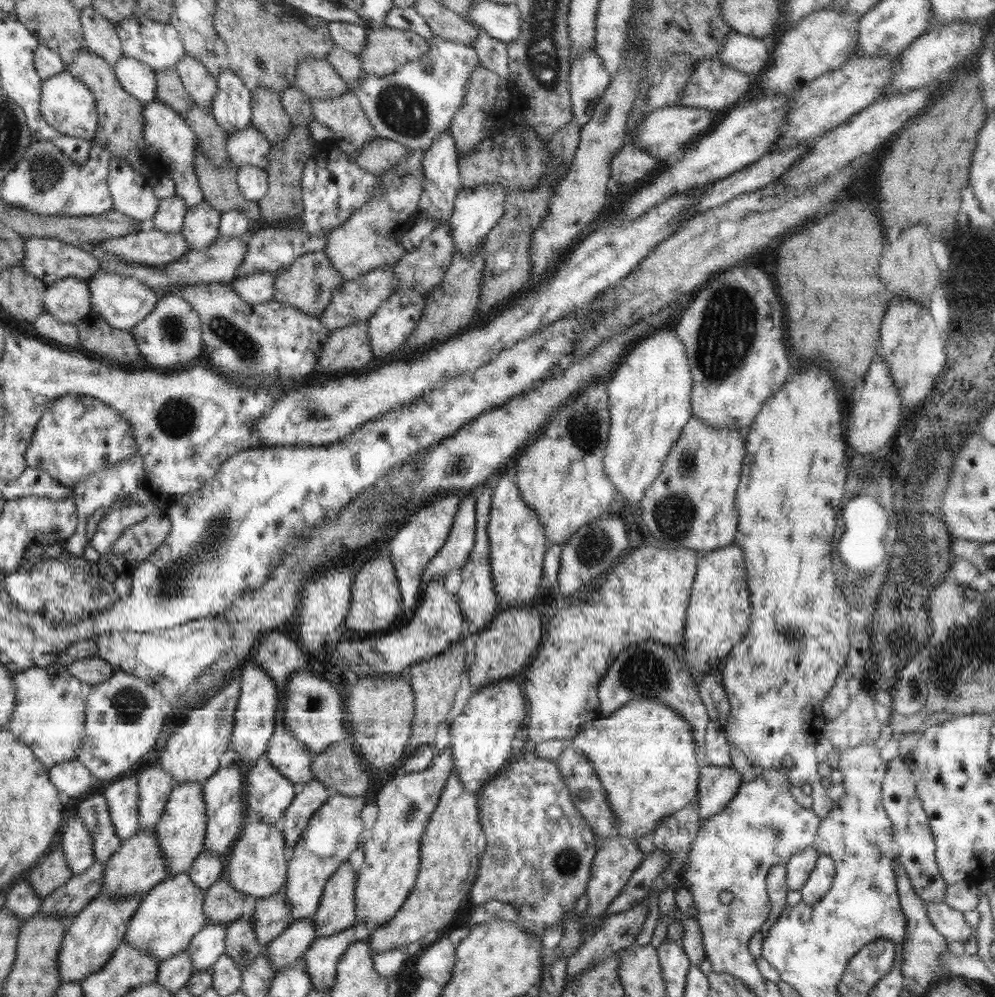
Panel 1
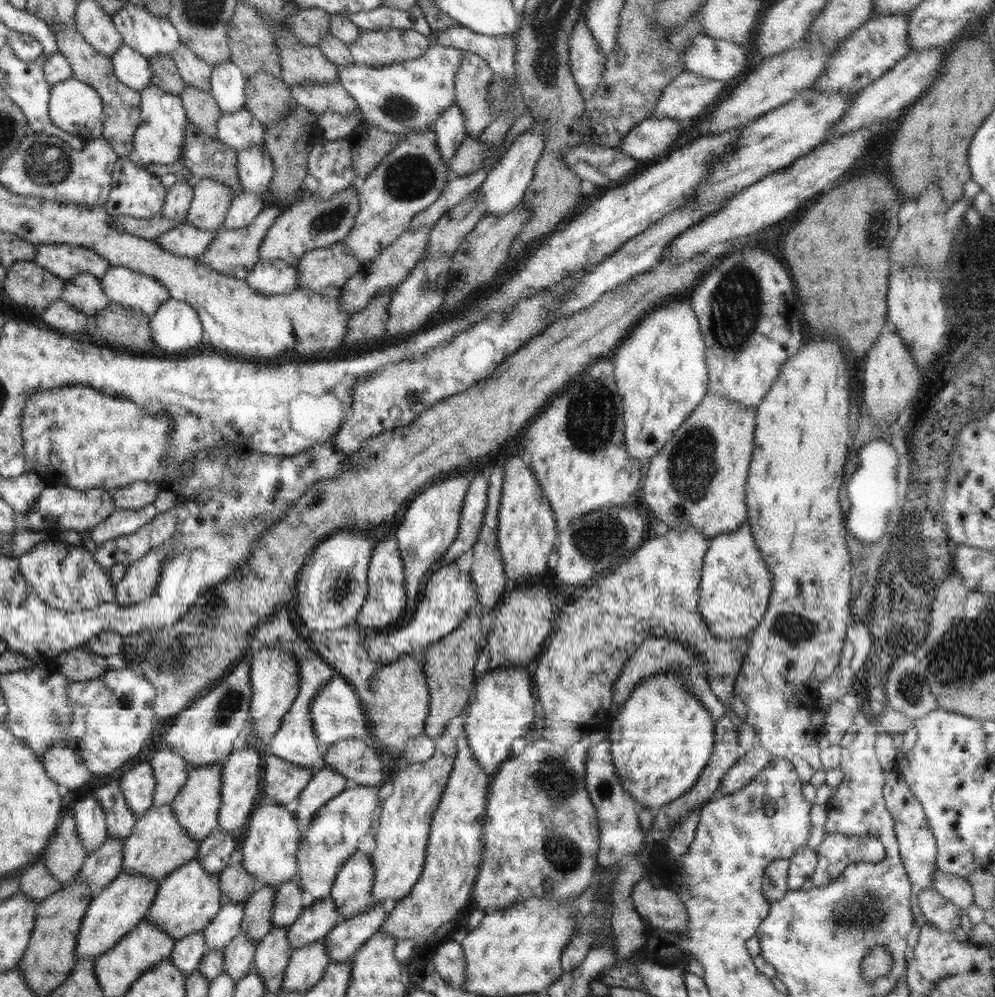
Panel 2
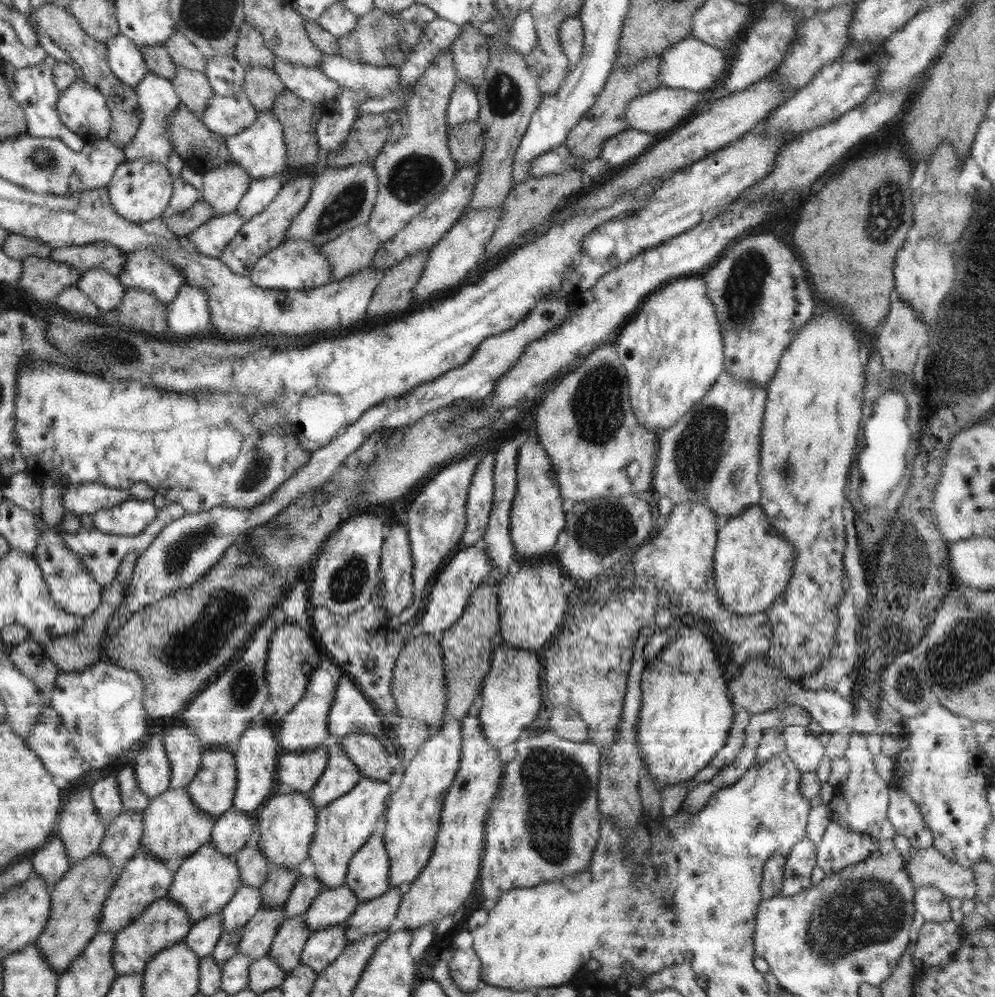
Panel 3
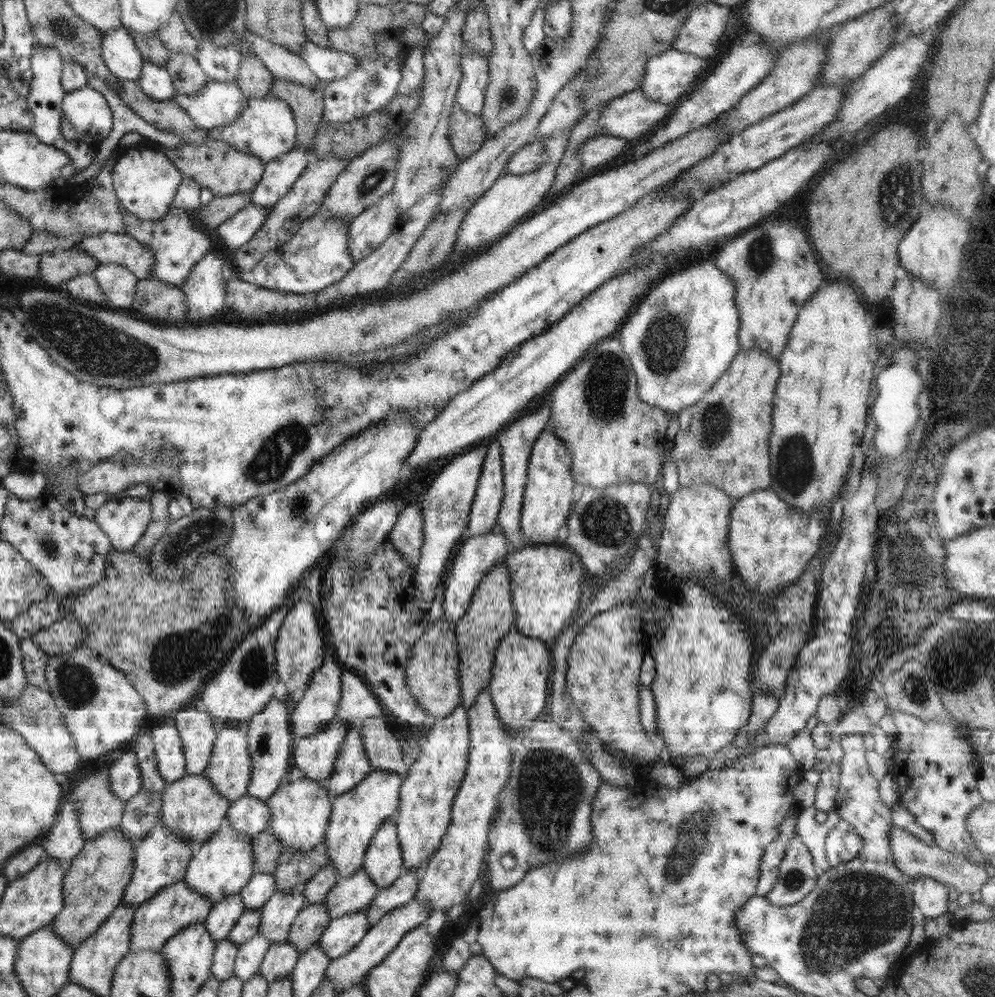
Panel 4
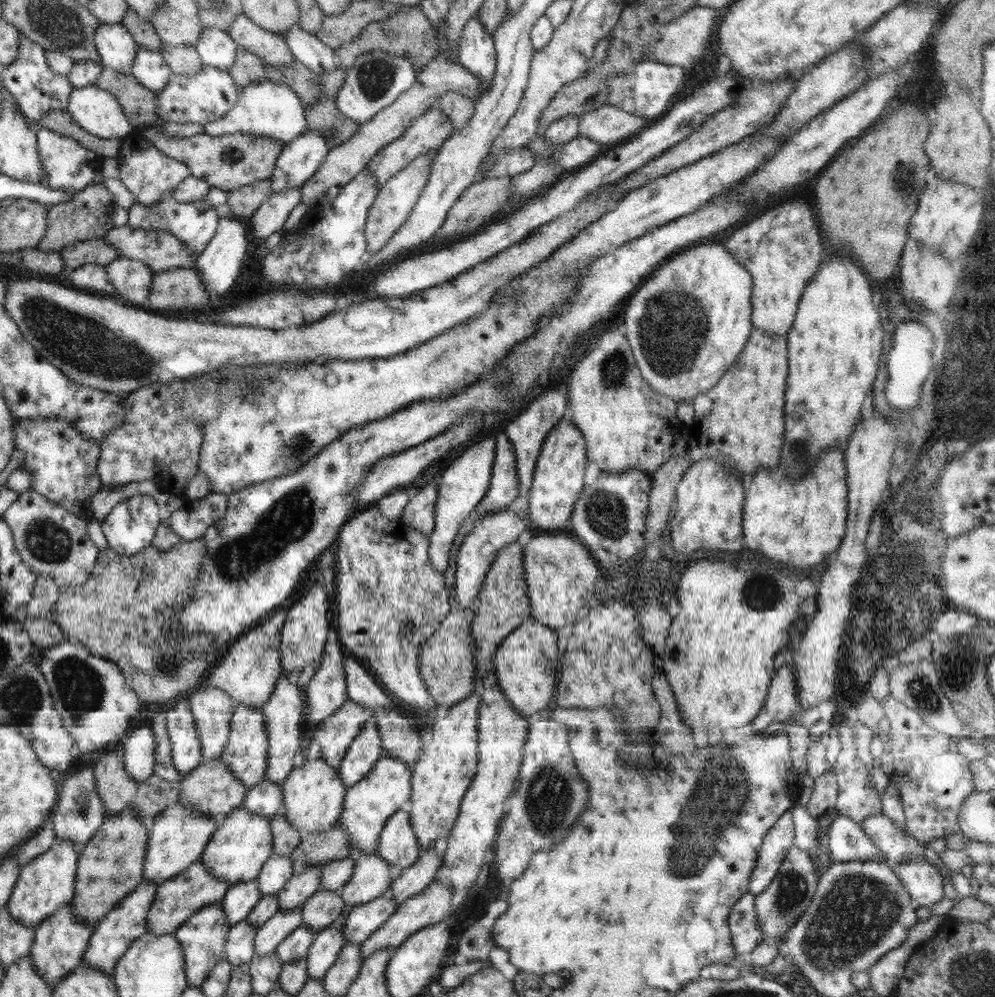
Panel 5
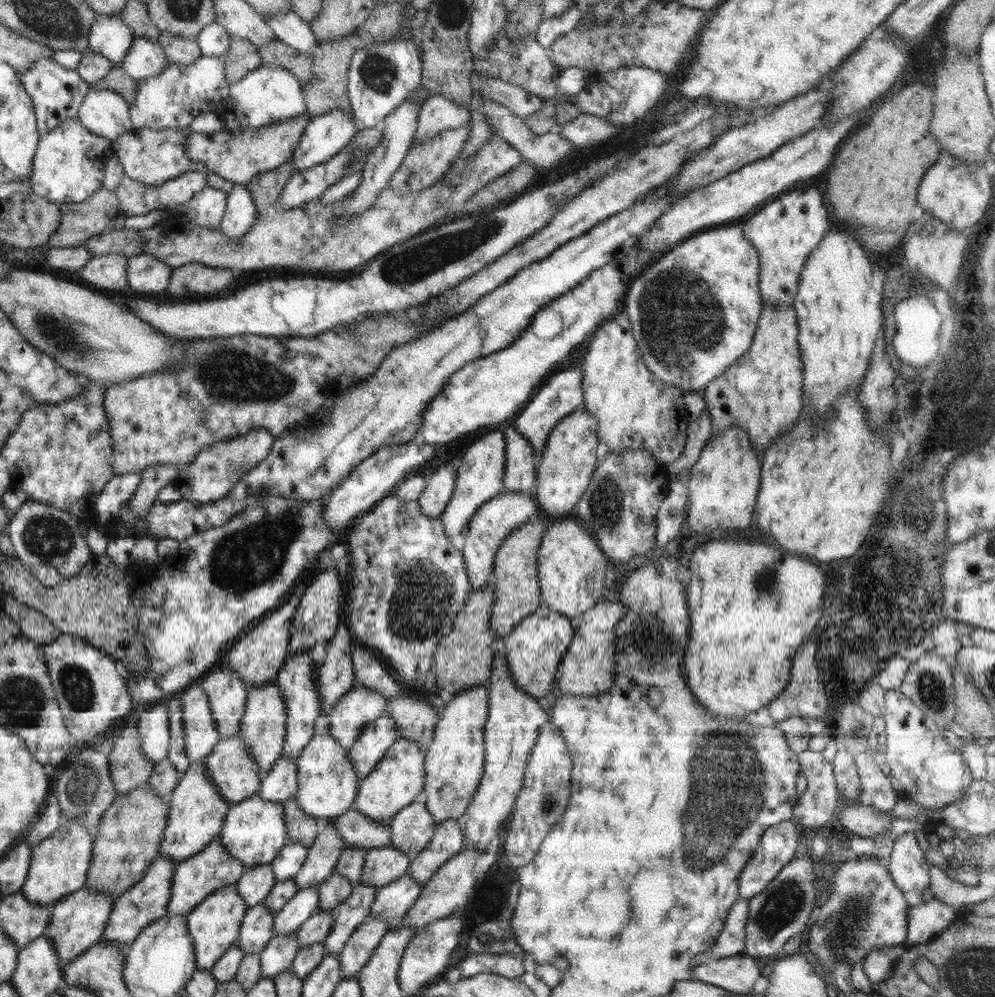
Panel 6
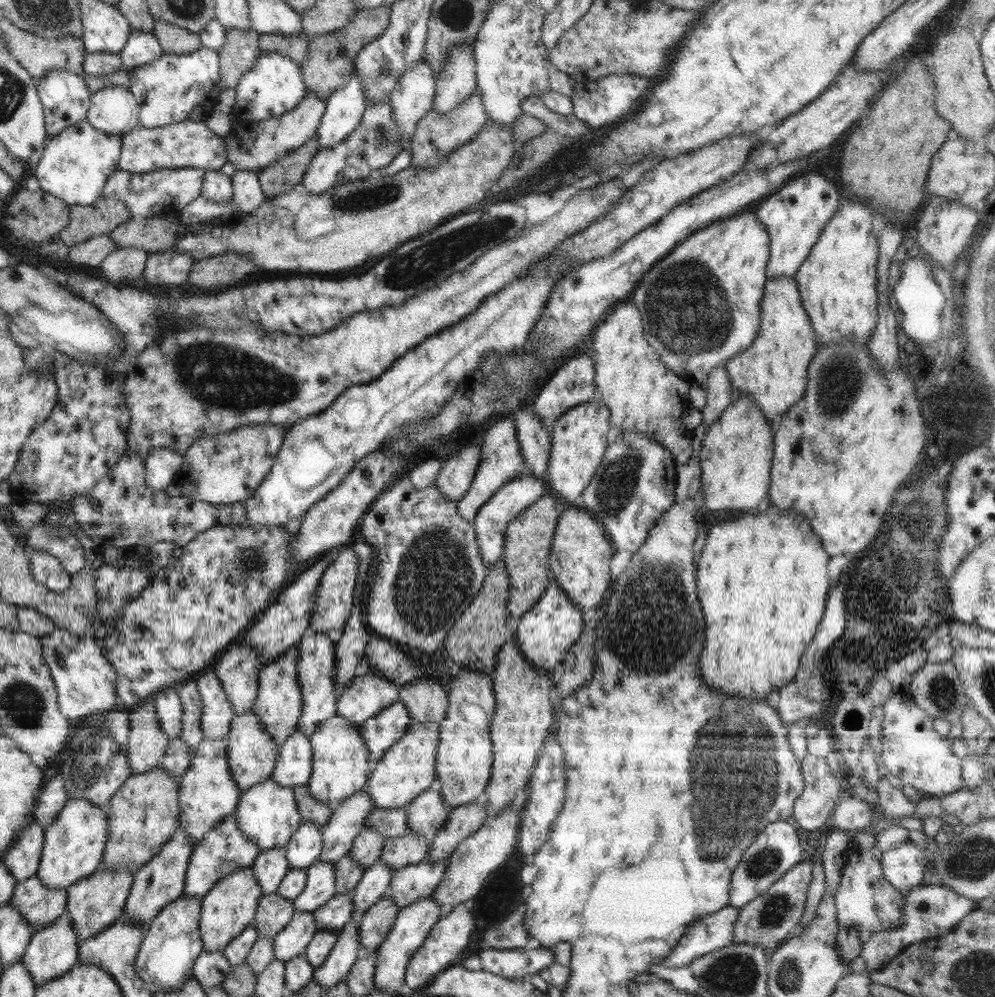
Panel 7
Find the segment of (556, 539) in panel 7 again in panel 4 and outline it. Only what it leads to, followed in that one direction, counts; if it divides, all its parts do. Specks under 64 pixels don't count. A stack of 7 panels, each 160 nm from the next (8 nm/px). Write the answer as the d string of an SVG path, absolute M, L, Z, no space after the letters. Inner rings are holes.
M528 544L508 553L504 561L510 572L511 604L517 614L513 626L525 636L532 636L532 639L540 639L548 644L582 610L580 584L587 575L579 556L572 549Z

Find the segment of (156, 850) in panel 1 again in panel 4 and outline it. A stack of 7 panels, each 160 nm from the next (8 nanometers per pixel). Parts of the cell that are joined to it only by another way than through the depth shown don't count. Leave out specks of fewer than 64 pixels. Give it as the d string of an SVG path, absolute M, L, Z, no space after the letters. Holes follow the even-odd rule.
M203 773L185 775L166 785L162 794L161 823L177 832L183 840L191 842L193 852L196 853L213 832L216 832L225 822L226 813L230 808L230 801L224 799L212 782Z

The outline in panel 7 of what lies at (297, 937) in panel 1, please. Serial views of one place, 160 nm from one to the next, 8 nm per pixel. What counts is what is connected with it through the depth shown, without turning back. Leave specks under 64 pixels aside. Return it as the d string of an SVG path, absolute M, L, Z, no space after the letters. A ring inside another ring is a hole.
M408 833L399 837L386 837L379 860L395 871L427 860L429 852L430 843L423 836Z

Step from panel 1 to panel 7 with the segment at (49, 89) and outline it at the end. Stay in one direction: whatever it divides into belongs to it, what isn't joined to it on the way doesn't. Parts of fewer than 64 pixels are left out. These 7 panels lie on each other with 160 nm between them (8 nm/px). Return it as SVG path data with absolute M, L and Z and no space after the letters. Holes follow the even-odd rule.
M110 85L91 95L86 119L96 130L123 136L139 124L139 110L127 87Z

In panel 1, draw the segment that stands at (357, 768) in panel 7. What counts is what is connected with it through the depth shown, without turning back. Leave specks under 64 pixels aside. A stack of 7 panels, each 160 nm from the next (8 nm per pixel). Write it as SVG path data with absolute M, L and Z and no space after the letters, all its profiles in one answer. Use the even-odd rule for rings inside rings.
M258 821L244 824L232 853L225 859L226 867L223 874L229 883L242 894L255 896L257 899L276 894L287 879L287 862L289 849L284 842L283 832L280 833L274 824Z

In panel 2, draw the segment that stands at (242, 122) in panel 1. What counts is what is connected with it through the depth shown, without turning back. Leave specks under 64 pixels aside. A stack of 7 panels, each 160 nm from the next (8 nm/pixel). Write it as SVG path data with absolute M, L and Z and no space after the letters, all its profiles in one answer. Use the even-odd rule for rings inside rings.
M232 61L213 67L209 91L221 112L238 112L245 107L246 83L247 78Z

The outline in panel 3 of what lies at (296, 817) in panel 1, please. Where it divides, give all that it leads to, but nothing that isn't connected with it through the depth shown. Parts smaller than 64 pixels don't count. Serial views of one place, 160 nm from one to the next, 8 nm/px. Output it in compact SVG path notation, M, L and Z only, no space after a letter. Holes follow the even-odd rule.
M334 735L329 738L326 768L322 771L316 786L308 793L310 801L318 809L353 790L363 777L357 765L343 752L342 739L343 737Z

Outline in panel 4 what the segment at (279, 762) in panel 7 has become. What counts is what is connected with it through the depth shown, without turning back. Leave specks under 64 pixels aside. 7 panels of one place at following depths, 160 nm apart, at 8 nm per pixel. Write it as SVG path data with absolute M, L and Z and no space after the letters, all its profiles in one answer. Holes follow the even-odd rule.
M246 794L230 803L225 822L242 834L255 836L269 826L271 812L262 799Z

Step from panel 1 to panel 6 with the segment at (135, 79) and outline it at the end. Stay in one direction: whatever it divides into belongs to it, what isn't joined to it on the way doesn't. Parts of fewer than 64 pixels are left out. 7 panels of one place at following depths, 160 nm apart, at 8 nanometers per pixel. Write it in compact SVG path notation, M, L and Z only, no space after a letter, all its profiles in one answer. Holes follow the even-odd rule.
M97 14L89 34L90 52L102 55L120 66L135 36L118 15Z

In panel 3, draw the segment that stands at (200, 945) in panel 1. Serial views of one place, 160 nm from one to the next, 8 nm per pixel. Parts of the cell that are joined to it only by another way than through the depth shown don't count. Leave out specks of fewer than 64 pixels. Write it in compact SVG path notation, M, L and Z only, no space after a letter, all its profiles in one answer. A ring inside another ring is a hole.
M242 886L236 889L230 902L221 910L222 931L236 933L257 913L261 906L262 897L259 888Z

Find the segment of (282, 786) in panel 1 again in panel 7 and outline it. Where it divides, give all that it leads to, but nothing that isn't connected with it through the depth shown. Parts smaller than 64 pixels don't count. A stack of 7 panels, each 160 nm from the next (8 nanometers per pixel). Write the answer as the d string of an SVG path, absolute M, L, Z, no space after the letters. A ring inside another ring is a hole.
M370 672L361 678L354 676L337 700L337 716L360 726L398 701L398 690L398 685L380 673Z

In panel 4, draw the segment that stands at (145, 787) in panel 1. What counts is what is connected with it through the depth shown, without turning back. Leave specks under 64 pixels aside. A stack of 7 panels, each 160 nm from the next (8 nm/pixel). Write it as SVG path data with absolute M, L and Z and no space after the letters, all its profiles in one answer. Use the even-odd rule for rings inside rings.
M198 702L176 711L174 719L184 749L186 775L200 774L210 762L217 720L202 710Z

